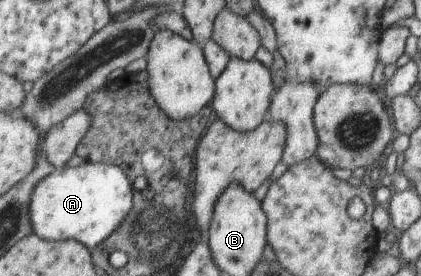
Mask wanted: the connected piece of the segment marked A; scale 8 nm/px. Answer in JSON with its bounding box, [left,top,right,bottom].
[31,161,135,251]

